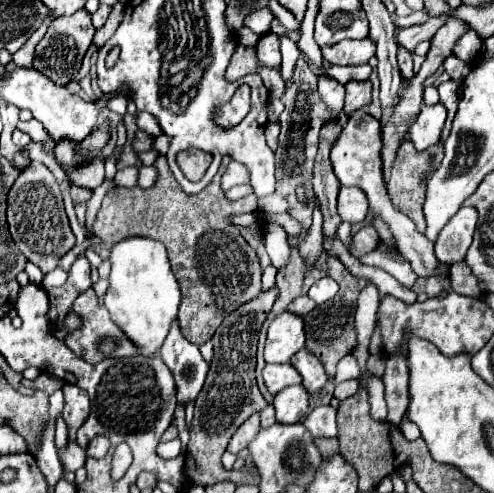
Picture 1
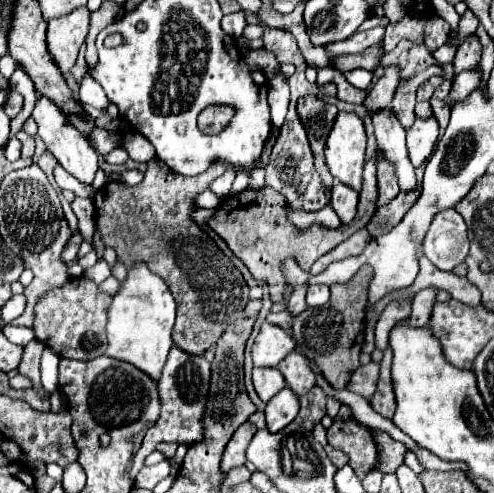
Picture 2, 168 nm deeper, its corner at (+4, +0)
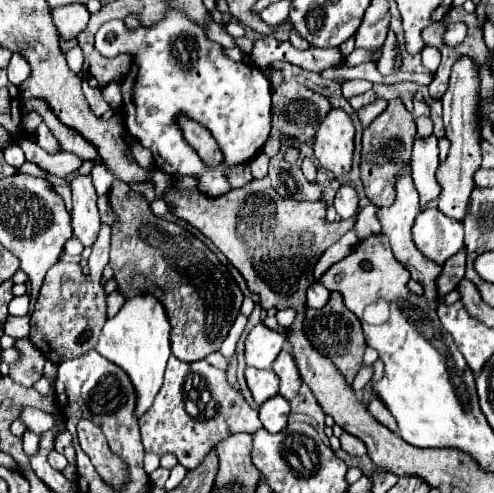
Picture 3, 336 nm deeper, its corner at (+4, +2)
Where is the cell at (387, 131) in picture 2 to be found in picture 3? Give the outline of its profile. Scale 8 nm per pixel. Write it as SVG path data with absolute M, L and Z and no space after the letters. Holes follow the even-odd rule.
M402 169L400 173L396 173L396 201L386 207L386 209L380 209L378 211L378 219L382 223L382 233L390 239L390 245L392 245L392 251L396 255L396 259L410 271L412 279L418 281L422 287L424 287L424 295L428 299L438 299L438 293L436 293L436 277L438 273L442 271L440 265L436 265L434 261L428 261L414 245L412 241L412 225L416 221L416 217L420 215L422 207L420 207L420 195L416 193L416 187L414 187L414 181L412 181L412 175L410 175L410 169Z

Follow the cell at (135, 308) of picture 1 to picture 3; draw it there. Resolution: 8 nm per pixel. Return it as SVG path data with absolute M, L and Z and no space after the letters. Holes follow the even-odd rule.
M142 293L126 299L120 311L110 317L100 333L96 351L108 361L120 365L132 379L138 391L138 417L152 405L156 393L160 391L166 361L170 357L170 321L164 305L152 293Z

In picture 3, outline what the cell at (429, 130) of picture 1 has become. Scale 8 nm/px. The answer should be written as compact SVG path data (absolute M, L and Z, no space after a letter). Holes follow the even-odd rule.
M428 135L428 137L416 137L414 139L414 147L412 147L412 179L414 179L414 185L420 193L420 205L422 209L426 209L426 203L436 199L438 193L440 193L440 185L436 183L436 173L438 169L438 139L434 135Z

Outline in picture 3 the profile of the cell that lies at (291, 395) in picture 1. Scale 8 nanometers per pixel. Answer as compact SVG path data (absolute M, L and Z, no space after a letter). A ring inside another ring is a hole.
M274 395L266 403L260 405L260 421L266 431L278 433L286 427L288 415L290 415L290 401L284 399L282 395Z

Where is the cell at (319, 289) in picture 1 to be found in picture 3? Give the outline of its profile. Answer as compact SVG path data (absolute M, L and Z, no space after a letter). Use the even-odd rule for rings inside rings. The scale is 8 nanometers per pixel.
M312 283L308 287L308 301L306 301L306 305L312 307L312 309L320 309L328 301L328 297L330 297L328 289L324 289L320 283Z

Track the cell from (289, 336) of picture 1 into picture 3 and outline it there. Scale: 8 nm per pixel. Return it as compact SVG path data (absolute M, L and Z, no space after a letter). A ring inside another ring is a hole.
M258 323L246 337L246 365L256 369L270 369L284 345L284 335Z

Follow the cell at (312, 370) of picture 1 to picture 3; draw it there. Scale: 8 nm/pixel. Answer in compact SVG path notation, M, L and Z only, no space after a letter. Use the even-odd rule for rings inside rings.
M284 347L280 351L280 357L276 357L276 361L272 365L272 371L280 379L280 395L286 397L286 399L294 399L300 385L302 385L302 377L300 377L300 371L296 367L296 361L294 361L290 349Z

